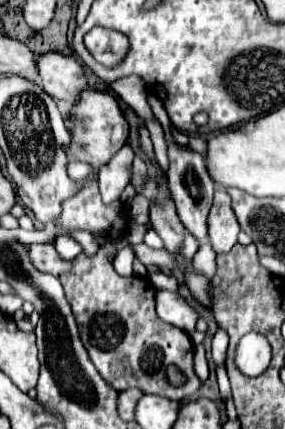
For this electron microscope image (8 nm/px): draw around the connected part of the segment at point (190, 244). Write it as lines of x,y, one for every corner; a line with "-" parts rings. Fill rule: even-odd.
187,233
185,241
183,241
183,245
181,245
181,253
183,253
187,259
191,259
191,257
197,253
197,249
199,249
199,241
195,241
195,237
191,237
191,233

